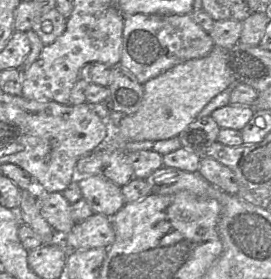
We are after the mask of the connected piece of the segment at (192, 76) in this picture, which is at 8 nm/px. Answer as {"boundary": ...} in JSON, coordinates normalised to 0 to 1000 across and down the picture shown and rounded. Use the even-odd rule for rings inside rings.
{"boundary":[[[790,165],[779,186],[731,211],[705,211],[657,229],[598,265],[557,280],[528,301],[531,348],[513,394],[458,416],[435,448],[421,444],[421,466],[365,527],[373,541],[461,538],[461,523],[483,505],[609,502],[653,491],[727,419],[734,401],[808,333],[849,301],[878,297],[863,287],[841,237],[841,179]]]}

